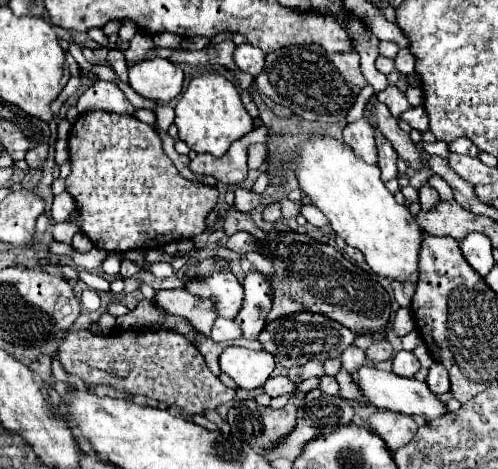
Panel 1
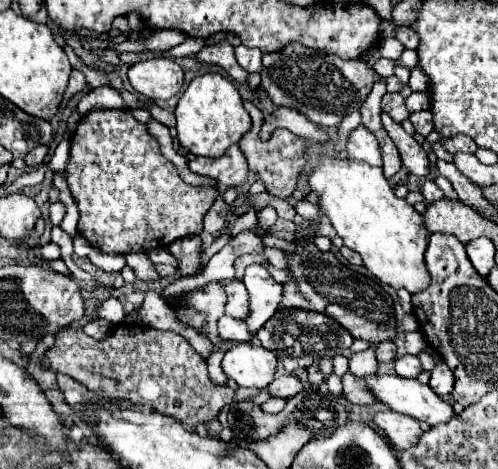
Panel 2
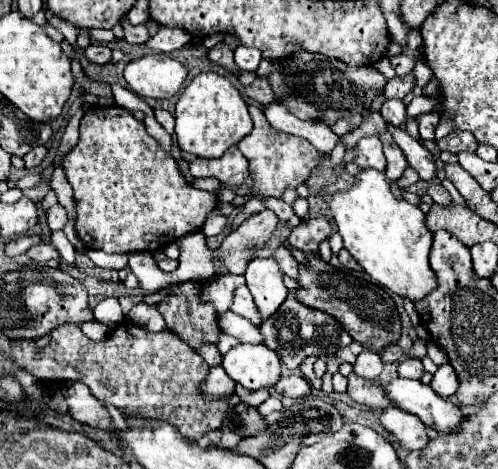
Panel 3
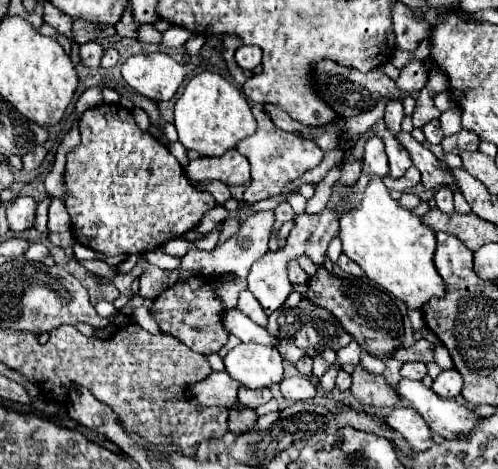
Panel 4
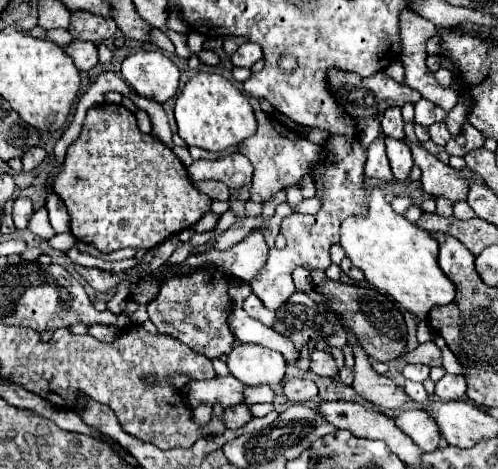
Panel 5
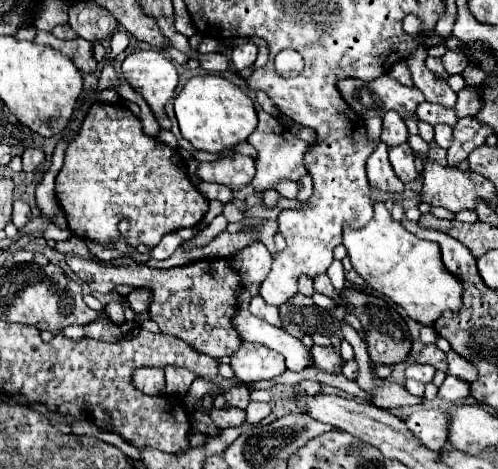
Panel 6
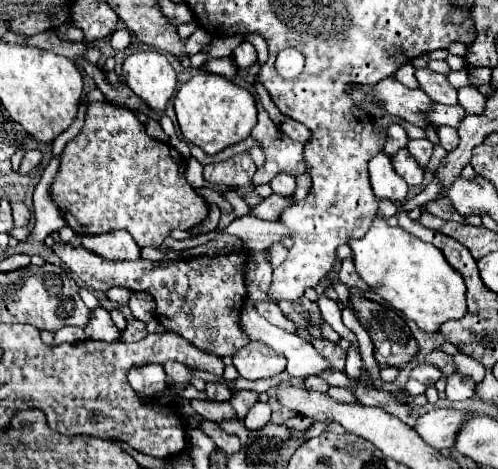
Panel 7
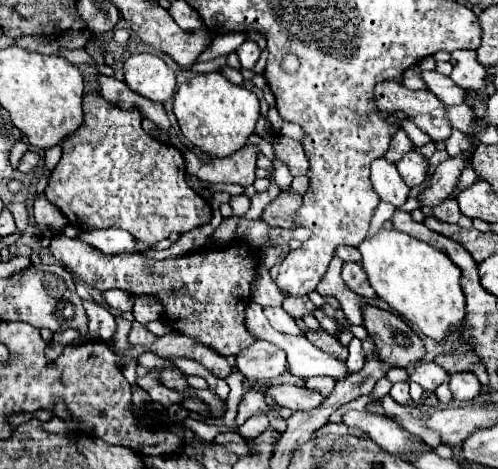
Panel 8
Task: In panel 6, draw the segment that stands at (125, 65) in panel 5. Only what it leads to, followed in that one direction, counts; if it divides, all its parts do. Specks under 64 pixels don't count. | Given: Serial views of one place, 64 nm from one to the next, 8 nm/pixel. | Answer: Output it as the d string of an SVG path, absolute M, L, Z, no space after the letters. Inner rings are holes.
M140 50L122 62L126 82L148 102L162 128L170 130L170 120L164 112L166 102L174 96L178 86L178 72L174 64L160 50Z

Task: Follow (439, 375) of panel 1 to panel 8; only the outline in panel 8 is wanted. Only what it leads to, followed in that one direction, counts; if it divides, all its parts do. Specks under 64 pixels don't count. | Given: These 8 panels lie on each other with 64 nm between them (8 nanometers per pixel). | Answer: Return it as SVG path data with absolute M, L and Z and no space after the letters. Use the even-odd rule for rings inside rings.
M456 372L450 378L450 390L454 394L454 400L472 400L480 396L482 384L472 372Z

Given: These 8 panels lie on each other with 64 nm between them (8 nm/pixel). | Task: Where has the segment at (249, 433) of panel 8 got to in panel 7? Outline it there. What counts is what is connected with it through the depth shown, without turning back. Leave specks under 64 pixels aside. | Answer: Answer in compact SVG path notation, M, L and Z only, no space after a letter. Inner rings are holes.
M258 402L256 406L252 406L252 410L248 412L246 420L244 420L244 426L248 430L260 430L264 428L271 419L271 409L269 404L264 404L264 402Z

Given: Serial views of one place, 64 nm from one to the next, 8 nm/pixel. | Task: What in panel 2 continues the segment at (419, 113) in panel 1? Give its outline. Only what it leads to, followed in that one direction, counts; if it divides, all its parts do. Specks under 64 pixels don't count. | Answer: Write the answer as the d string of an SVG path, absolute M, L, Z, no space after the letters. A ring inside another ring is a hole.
M424 110L424 112L414 112L410 116L416 132L420 132L424 138L434 130L434 124L432 124L432 112L430 110Z

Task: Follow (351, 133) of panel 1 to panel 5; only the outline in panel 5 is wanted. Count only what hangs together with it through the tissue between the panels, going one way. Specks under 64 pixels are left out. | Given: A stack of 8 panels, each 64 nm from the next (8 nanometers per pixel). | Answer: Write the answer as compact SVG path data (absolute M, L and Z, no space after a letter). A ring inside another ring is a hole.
M376 138L370 146L368 146L368 160L366 160L366 176L368 178L378 178L384 182L394 180L394 174L390 170L388 164L388 156L386 156L386 146L384 146L384 138Z

